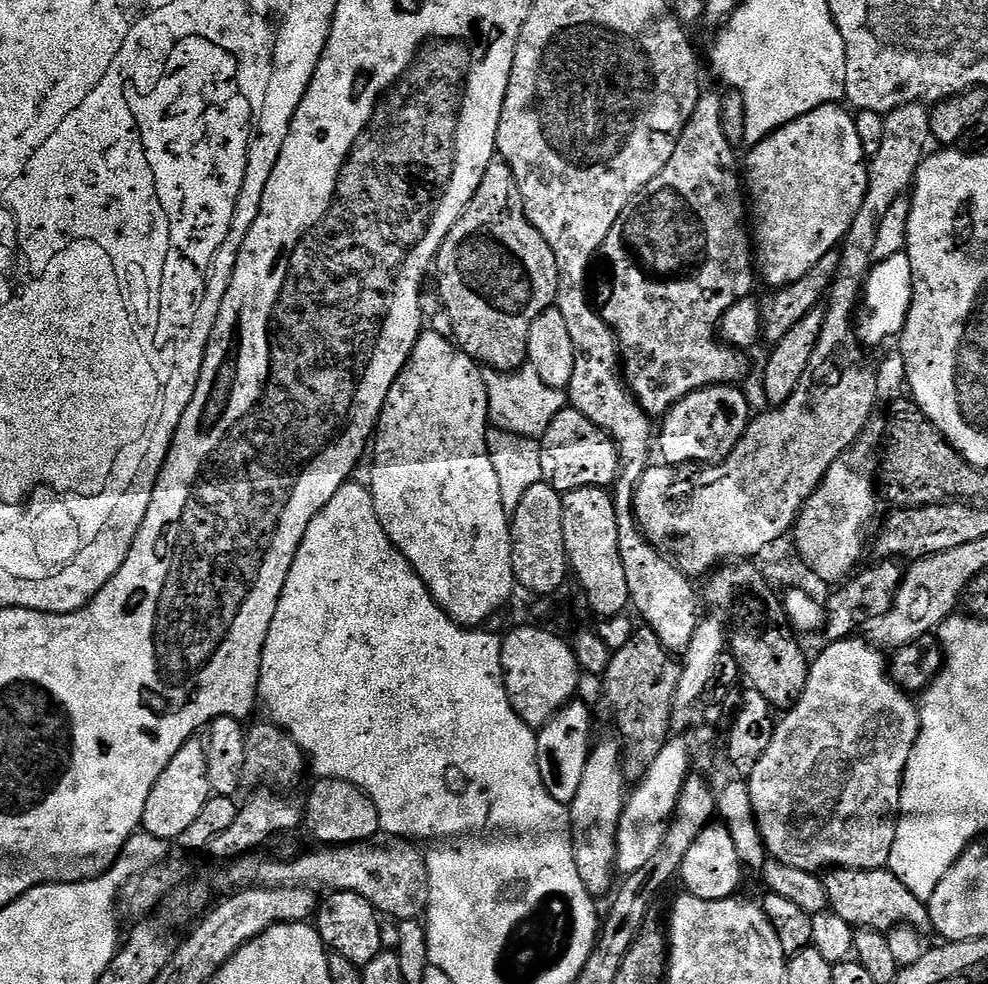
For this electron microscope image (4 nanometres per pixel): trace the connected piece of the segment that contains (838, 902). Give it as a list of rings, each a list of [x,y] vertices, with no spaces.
[[[834,868],[823,877],[828,904],[853,929],[868,929],[888,934],[900,925],[913,928],[921,934],[931,933],[932,922],[928,917],[925,901],[914,898],[898,878],[887,868]]]

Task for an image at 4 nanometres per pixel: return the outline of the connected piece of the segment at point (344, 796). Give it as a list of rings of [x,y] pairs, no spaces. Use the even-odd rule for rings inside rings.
[[[320,778],[308,792],[308,805],[303,805],[302,820],[308,832],[324,846],[357,844],[381,835],[380,815],[374,802],[358,786],[345,780]]]

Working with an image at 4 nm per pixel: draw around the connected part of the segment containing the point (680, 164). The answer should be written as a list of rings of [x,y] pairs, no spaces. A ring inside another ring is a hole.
[[[701,91],[698,98],[698,106],[694,106],[694,110],[690,114],[690,118],[686,122],[686,126],[682,130],[682,138],[678,138],[678,146],[674,146],[674,154],[670,157],[670,162],[666,162],[666,166],[662,166],[662,170],[658,170],[658,174],[654,178],[650,178],[650,182],[646,182],[646,186],[642,186],[642,190],[638,190],[638,194],[634,194],[634,198],[630,198],[630,202],[626,202],[626,210],[622,210],[622,214],[618,214],[618,222],[614,222],[614,226],[610,226],[610,234],[606,234],[606,242],[602,242],[598,253],[598,263],[590,272],[590,287],[588,288],[588,298],[592,301],[592,308],[602,318],[602,322],[606,322],[611,326],[612,332],[616,335],[616,347],[620,349],[620,363],[622,365],[622,375],[624,383],[632,391],[632,397],[640,403],[642,410],[650,418],[663,418],[665,414],[675,406],[682,398],[686,398],[691,392],[697,392],[699,388],[709,388],[711,384],[731,384],[739,385],[740,379],[744,376],[744,360],[739,351],[732,345],[724,343],[723,339],[718,335],[720,320],[726,314],[726,310],[730,310],[730,306],[734,306],[734,302],[738,302],[742,298],[752,296],[752,276],[754,280],[754,245],[750,239],[750,228],[746,223],[746,192],[742,187],[742,176],[738,171],[738,156],[736,160],[737,149],[726,138],[726,134],[722,130],[722,118],[720,117],[720,98],[721,93]]]

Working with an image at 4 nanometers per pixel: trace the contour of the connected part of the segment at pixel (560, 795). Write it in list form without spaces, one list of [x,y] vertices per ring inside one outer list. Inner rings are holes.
[[[580,698],[573,699],[571,704],[555,712],[548,723],[539,729],[536,737],[538,770],[542,770],[542,782],[546,790],[550,790],[550,798],[562,802],[565,806],[574,802],[593,743],[592,712]]]

